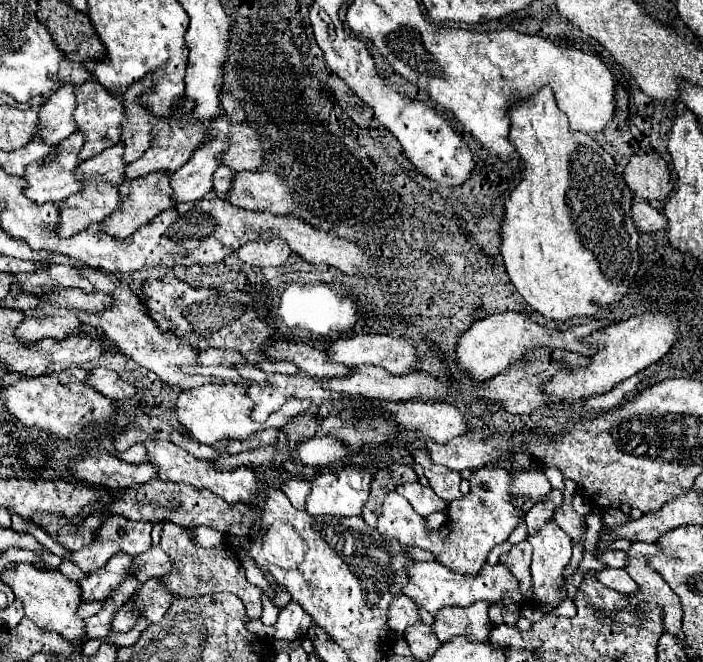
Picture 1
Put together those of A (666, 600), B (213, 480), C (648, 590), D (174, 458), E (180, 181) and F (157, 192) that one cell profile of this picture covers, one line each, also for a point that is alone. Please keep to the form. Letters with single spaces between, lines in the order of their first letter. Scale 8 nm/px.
A C
B D
E
F

